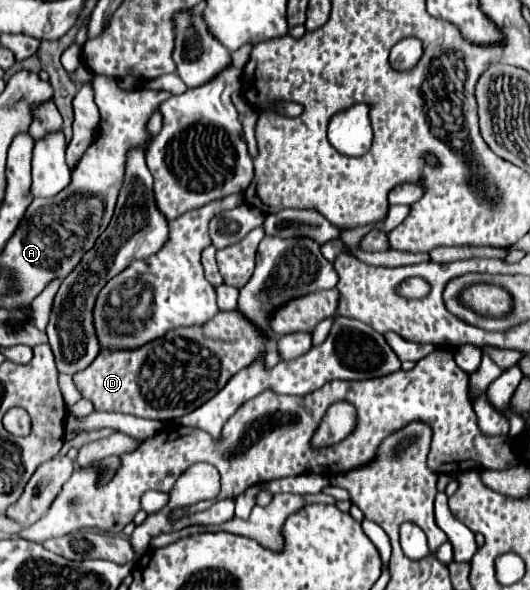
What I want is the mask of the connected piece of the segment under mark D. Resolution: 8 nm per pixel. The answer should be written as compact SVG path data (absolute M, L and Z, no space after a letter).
M220 311L204 325L170 329L160 339L138 349L104 347L86 369L74 375L74 385L84 399L94 403L96 411L178 421L212 399L232 375L258 357L258 351L266 351L262 339L258 339L258 331L238 311Z

